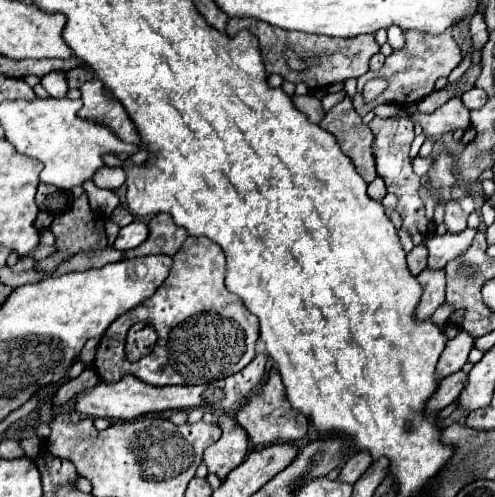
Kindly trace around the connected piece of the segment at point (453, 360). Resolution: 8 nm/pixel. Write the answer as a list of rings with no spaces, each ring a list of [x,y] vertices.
[[[459,330],[457,336],[451,338],[447,342],[445,350],[441,352],[441,358],[439,358],[439,364],[437,364],[437,376],[445,378],[445,376],[461,370],[473,346],[475,346],[475,338],[469,332]]]

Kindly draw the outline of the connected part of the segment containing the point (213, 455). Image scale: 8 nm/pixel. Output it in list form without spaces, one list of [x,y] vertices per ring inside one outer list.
[[[225,414],[219,418],[219,426],[223,430],[223,436],[211,448],[207,448],[207,452],[203,454],[203,462],[207,464],[209,472],[225,480],[227,474],[237,468],[245,458],[247,434],[231,416]]]

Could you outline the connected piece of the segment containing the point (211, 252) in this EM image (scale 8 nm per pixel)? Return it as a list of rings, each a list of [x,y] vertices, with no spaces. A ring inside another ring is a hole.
[[[189,236],[173,256],[171,274],[157,292],[139,308],[117,318],[101,336],[93,368],[107,384],[117,384],[127,374],[151,386],[209,384],[243,370],[257,354],[257,338],[259,320],[225,288],[225,254],[221,246],[207,238]],[[141,320],[153,324],[159,338],[151,354],[139,362],[129,362],[123,352],[125,336]]]

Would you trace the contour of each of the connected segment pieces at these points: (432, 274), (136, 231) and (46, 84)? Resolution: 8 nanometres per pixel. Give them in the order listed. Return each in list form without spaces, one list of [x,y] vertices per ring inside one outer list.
[[[425,268],[417,280],[423,284],[423,296],[417,308],[417,318],[431,316],[445,302],[445,270]]]
[[[131,222],[119,230],[119,236],[113,242],[115,250],[129,250],[139,246],[147,238],[147,224],[145,222]]]
[[[51,72],[51,74],[43,76],[41,84],[53,98],[65,98],[65,94],[67,94],[67,80],[65,80],[65,74],[61,74],[61,72]]]

